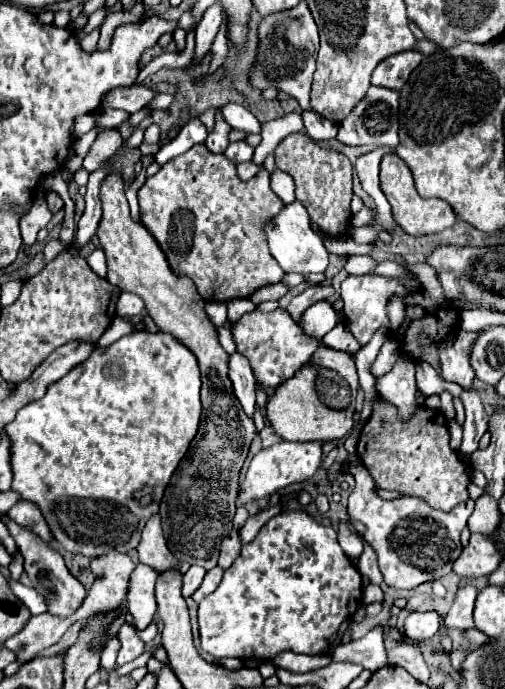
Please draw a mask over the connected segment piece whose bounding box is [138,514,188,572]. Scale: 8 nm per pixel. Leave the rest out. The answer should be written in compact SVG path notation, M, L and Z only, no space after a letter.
M152 514L146 522L142 530L142 540L138 544L138 554L140 562L152 566L156 572L164 572L170 568L180 568L180 572L188 570L188 564L178 564L178 560L174 560L172 552L168 550L160 526L160 514Z

